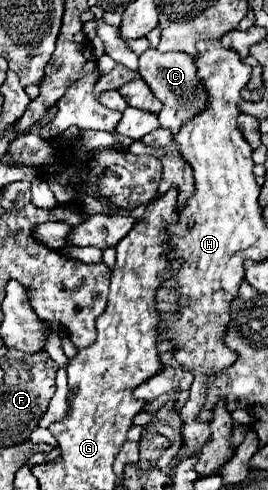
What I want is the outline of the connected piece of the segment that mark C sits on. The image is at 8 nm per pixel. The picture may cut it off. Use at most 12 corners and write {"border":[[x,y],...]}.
{"border":[[147,50],[139,74],[161,100],[163,128],[177,134],[205,86],[183,52]]}

